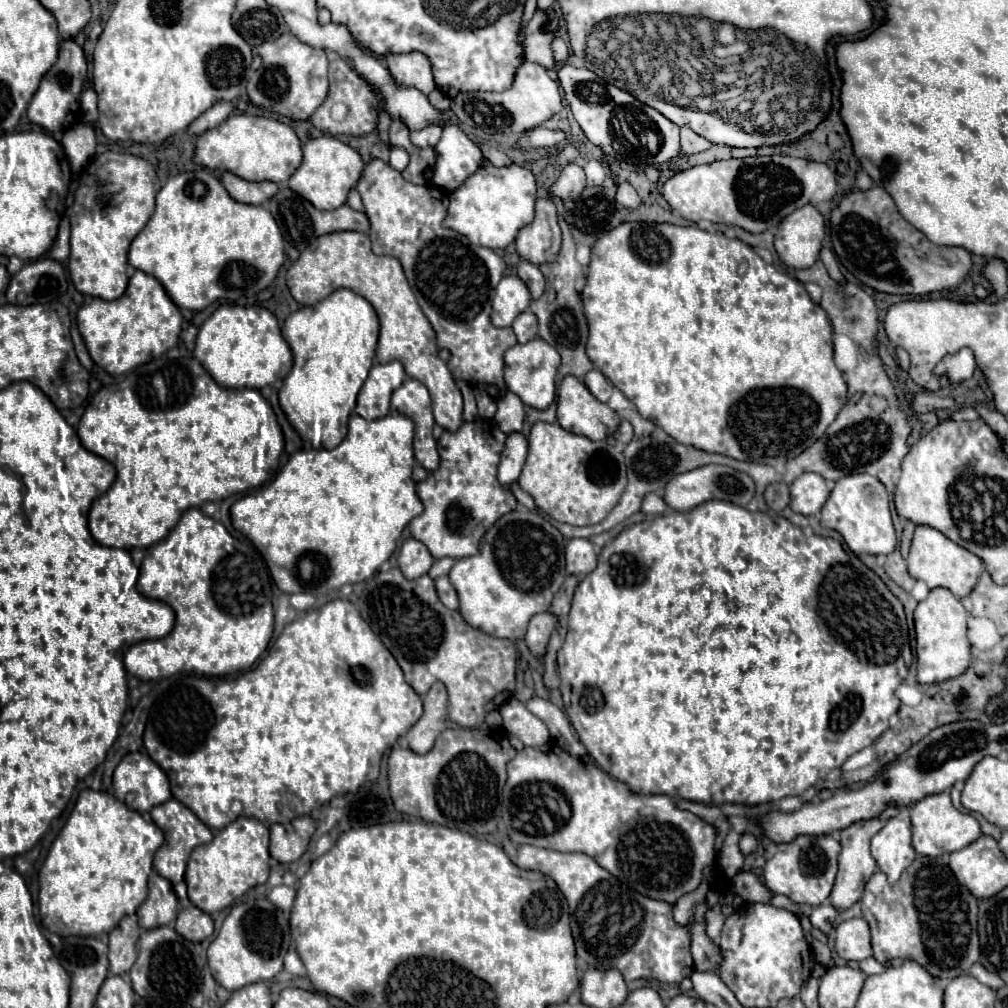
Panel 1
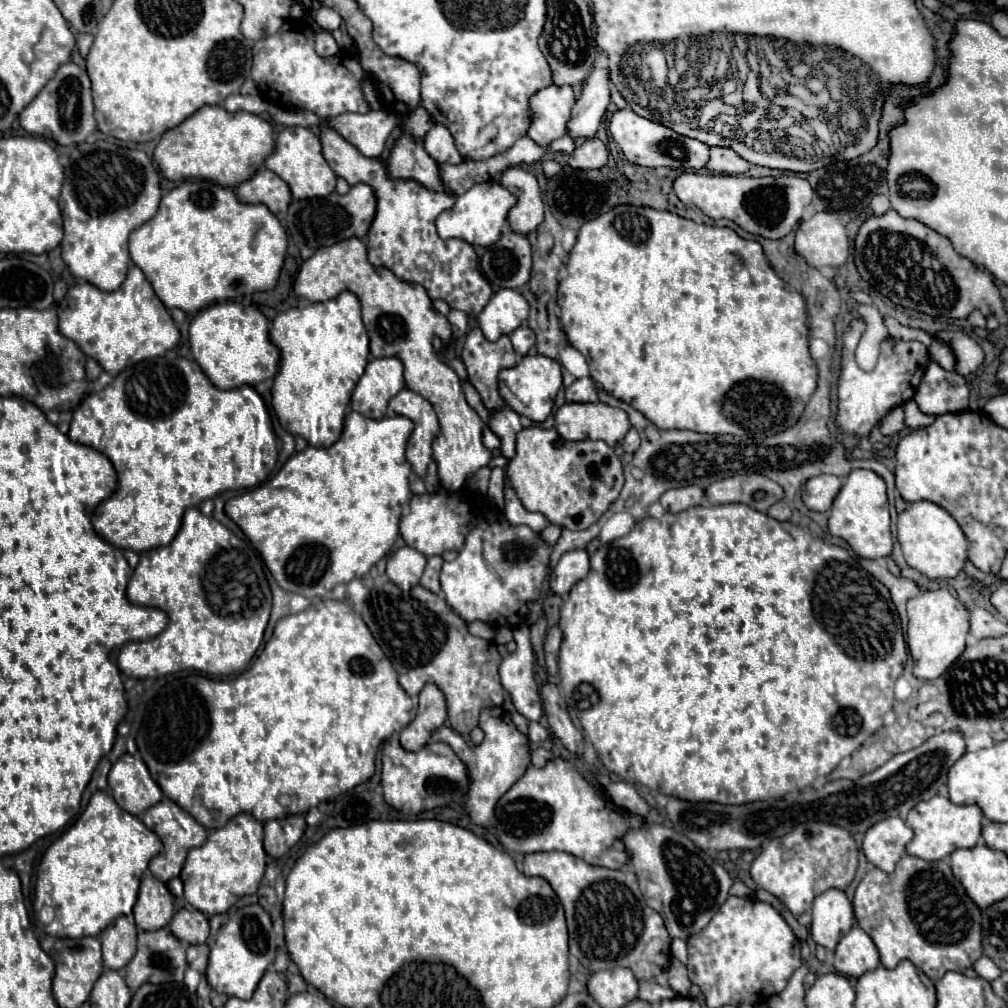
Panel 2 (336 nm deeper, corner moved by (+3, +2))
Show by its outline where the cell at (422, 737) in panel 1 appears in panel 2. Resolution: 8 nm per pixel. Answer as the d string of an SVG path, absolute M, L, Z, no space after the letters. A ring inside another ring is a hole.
M428 683L420 691L420 705L416 719L400 733L400 745L406 751L418 751L422 749L430 735L446 721L446 701L442 691L434 685Z

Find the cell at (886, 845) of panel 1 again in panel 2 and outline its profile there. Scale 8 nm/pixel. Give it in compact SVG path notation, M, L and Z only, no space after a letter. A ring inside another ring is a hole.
M888 817L874 823L862 843L866 859L878 869L892 873L898 859L906 851L906 843L912 839L912 829L900 817Z

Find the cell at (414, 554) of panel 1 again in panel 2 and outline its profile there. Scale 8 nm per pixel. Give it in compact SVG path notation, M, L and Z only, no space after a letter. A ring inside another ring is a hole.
M402 547L390 555L386 563L388 579L400 589L412 589L420 583L420 577L426 567L426 557L412 547Z

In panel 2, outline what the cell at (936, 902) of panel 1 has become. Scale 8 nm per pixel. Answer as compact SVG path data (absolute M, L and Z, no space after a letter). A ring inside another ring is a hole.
M904 855L894 873L872 869L856 887L852 905L858 925L870 933L880 951L880 963L888 969L908 959L932 981L938 981L946 971L964 973L982 957L980 909L954 879L944 859L928 863Z

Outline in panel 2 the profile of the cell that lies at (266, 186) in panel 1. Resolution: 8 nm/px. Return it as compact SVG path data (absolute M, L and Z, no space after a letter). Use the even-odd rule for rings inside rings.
M266 167L258 169L250 181L238 185L236 193L242 203L262 203L272 213L286 213L288 201L292 199L292 195L288 195L288 185Z

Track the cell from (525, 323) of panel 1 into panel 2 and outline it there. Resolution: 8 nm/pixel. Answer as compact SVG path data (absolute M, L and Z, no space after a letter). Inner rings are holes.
M524 323L524 325L520 325L512 335L510 335L510 341L512 341L512 345L514 345L514 351L518 353L518 355L526 355L532 347L534 347L534 331Z

